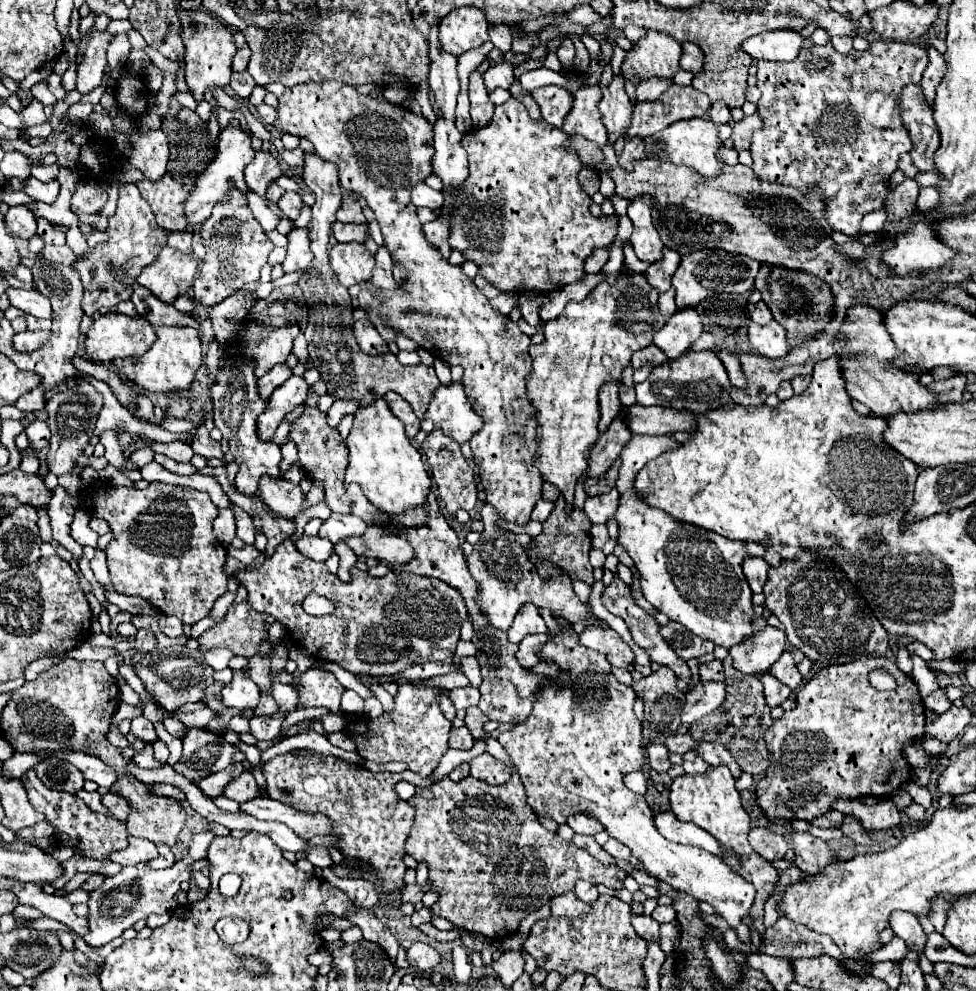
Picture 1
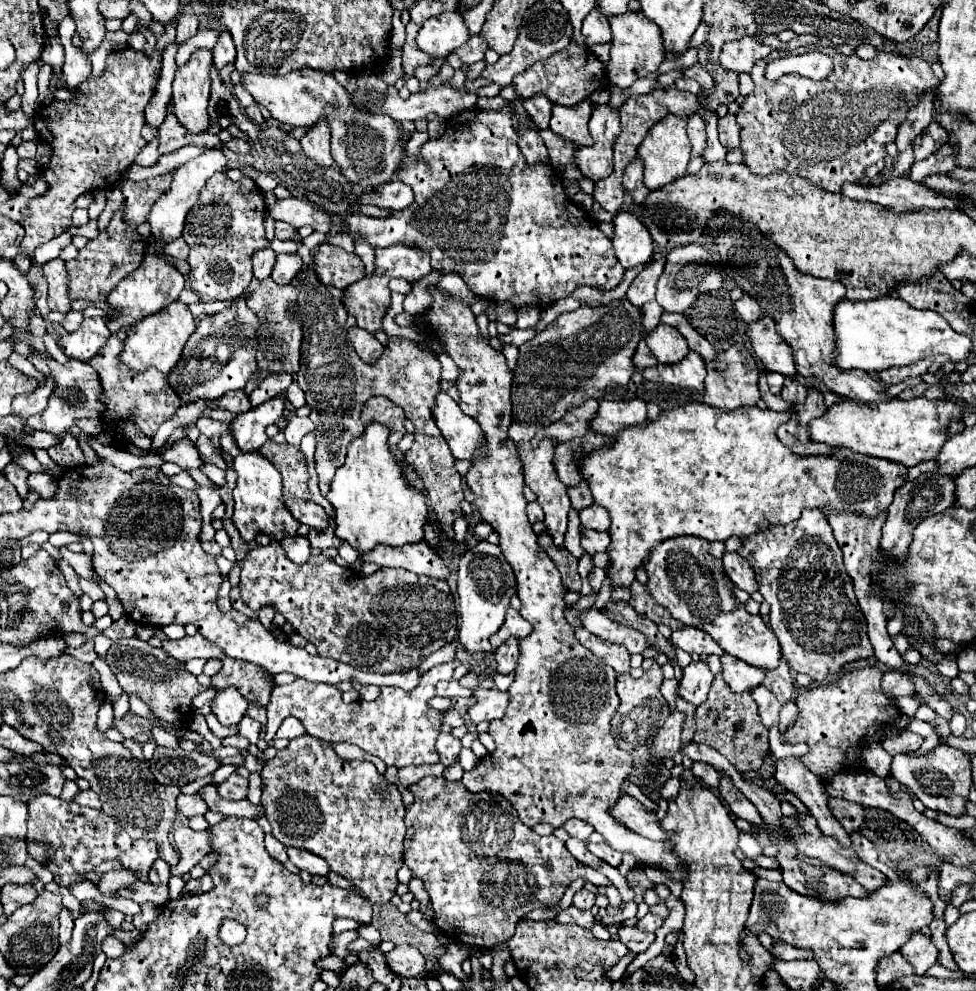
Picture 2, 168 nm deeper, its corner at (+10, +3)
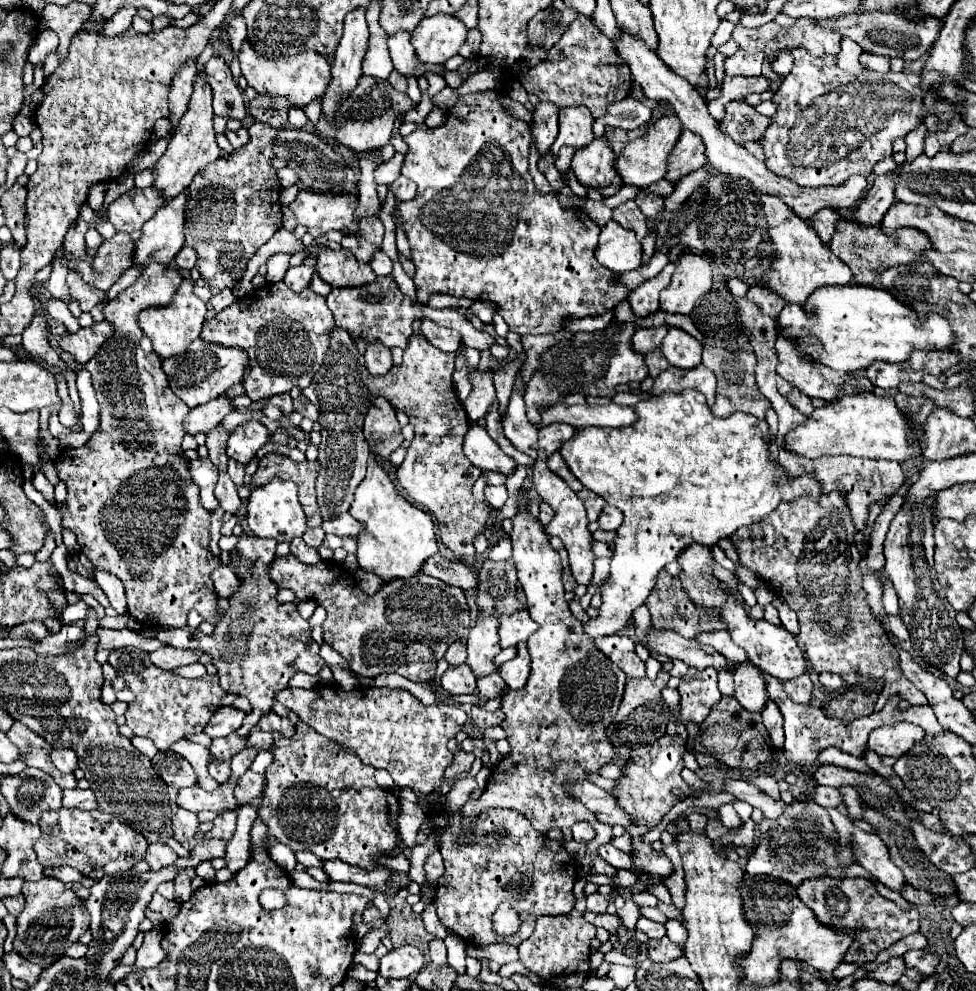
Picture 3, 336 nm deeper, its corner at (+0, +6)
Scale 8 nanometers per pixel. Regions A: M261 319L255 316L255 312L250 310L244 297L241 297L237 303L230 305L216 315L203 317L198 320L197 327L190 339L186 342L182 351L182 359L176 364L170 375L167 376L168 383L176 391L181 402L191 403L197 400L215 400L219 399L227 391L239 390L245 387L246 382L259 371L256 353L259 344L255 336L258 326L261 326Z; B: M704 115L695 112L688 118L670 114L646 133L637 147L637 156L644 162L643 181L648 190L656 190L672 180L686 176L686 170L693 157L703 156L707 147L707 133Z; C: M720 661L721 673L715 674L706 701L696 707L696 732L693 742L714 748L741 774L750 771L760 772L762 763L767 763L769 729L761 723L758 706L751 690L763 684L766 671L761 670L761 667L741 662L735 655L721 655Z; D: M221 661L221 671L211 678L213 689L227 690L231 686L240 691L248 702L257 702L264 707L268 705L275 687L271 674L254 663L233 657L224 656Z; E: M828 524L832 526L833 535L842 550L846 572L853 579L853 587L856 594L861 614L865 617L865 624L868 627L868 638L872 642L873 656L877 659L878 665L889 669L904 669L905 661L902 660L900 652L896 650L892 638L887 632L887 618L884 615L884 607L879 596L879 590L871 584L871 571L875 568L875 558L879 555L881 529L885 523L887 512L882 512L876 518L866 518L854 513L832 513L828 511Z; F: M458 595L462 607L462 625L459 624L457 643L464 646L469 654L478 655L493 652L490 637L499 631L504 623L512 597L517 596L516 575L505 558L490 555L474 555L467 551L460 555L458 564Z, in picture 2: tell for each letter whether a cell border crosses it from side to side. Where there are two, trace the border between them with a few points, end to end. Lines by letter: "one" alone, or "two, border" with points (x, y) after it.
A: one
B: two, border (687, 118), (685, 130), (693, 156)
C: two, border (721, 673), (723, 680), (731, 690), (736, 693), (741, 693), (744, 690), (750, 691)
D: one
E: one
F: one

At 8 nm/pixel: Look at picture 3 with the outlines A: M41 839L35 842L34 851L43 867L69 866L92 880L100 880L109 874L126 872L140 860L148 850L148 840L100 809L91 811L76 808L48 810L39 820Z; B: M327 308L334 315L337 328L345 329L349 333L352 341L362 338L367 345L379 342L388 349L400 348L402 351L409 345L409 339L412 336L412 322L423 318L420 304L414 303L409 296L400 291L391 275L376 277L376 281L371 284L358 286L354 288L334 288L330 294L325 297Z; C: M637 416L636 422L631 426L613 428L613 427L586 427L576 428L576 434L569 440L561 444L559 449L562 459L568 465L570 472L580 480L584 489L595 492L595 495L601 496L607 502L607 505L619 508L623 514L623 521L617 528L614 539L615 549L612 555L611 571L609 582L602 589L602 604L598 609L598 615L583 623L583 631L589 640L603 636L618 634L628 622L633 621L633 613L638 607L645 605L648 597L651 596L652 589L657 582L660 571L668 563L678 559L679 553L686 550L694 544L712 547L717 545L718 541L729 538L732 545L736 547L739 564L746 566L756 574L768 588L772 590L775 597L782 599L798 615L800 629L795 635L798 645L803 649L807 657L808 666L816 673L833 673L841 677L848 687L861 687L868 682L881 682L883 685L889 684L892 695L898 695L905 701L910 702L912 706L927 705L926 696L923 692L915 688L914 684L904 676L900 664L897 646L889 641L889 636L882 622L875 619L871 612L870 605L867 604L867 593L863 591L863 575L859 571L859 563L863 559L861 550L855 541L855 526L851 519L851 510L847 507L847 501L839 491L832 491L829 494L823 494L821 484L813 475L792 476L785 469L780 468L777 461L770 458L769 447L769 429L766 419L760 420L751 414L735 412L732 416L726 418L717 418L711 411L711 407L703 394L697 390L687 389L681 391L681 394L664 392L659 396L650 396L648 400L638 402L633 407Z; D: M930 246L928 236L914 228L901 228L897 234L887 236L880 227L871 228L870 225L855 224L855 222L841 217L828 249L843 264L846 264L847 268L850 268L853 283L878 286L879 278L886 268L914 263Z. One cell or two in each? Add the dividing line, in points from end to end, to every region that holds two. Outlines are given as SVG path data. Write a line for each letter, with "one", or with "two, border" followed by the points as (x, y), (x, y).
A: one
B: one
C: two, border (822, 494), (816, 498), (802, 494), (782, 501), (759, 521), (740, 526), (728, 537)
D: one

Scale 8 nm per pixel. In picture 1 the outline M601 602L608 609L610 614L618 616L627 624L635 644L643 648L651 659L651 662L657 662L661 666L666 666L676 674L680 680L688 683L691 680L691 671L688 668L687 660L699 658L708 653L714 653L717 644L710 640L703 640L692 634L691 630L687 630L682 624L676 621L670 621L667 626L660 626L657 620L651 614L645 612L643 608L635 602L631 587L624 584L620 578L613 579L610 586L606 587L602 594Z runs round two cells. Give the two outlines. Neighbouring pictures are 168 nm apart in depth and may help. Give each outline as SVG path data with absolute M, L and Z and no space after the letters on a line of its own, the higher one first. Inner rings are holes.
M620 578L613 579L610 586L606 587L602 594L601 602L603 602L604 607L608 609L610 614L618 616L624 620L627 624L630 633L632 633L632 638L635 644L638 644L640 648L643 648L651 659L651 662L657 662L661 666L666 666L676 674L680 680L684 680L685 683L688 683L691 680L691 671L688 668L687 660L679 658L676 655L676 651L673 650L673 646L666 642L665 638L661 634L661 626L657 620L652 617L651 614L645 612L643 608L635 602L632 593L631 587L624 584Z
M670 621L667 626L661 626L661 634L666 642L673 646L676 655L684 660L699 658L708 653L714 653L717 644L710 640L703 640L692 634L682 624L676 621Z

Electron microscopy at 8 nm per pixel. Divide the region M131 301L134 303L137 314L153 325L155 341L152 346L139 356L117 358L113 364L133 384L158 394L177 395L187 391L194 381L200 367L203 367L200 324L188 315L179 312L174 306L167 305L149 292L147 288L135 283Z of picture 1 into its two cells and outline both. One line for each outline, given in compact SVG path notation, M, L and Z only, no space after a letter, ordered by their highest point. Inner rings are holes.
M135 283L131 301L134 303L137 314L145 318L153 326L191 326L200 329L199 321L179 312L174 306L167 305L149 292L147 288Z
M153 326L155 341L139 356L117 358L113 364L133 384L158 394L177 395L187 391L200 367L203 367L200 330L191 326Z

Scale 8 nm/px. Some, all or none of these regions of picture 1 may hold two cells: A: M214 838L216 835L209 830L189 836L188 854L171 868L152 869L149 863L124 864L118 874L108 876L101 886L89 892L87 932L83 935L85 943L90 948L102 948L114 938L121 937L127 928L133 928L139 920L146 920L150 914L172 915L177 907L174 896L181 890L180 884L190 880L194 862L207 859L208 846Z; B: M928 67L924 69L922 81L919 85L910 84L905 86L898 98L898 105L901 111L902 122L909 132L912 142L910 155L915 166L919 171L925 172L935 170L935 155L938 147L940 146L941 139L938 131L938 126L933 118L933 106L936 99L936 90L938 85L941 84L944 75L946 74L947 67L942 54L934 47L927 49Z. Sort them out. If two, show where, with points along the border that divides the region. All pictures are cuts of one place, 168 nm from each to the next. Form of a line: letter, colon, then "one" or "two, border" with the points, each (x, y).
A: one
B: two, border (919, 84), (921, 93), (932, 107)

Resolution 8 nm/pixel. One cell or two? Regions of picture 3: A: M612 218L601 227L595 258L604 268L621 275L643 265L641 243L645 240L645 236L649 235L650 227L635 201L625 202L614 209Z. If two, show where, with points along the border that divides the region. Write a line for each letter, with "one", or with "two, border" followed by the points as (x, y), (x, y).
A: two, border (612, 219), (631, 229), (636, 238), (641, 242)

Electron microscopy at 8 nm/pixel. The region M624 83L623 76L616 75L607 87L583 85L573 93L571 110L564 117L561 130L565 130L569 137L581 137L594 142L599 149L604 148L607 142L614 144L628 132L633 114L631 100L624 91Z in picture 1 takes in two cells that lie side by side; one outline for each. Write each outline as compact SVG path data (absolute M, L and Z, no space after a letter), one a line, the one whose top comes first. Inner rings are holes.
M616 75L609 86L601 87L598 110L602 125L606 127L610 144L622 138L631 125L633 106L628 94L624 91L624 83L623 76Z
M583 85L573 93L571 110L564 117L561 130L569 137L581 137L594 142L599 149L608 142L606 127L602 125L598 103L601 99L601 87Z

